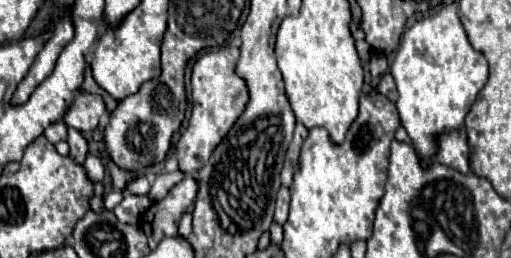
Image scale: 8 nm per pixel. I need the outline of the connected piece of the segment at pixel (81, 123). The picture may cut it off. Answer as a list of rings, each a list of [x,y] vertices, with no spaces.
[[[77,92],[73,104],[69,106],[65,114],[67,126],[77,128],[79,132],[95,130],[101,116],[105,114],[105,102],[99,94],[89,94],[89,92]]]

